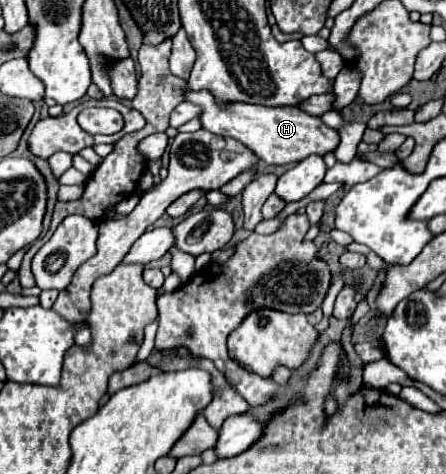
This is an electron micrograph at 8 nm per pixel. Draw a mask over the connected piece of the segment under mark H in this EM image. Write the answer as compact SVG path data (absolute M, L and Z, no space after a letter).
M187 91L185 101L197 103L203 109L201 123L207 131L241 141L269 165L299 163L309 155L325 157L327 153L333 153L339 145L339 135L335 129L327 127L319 117L305 113L299 107L257 107L249 103L231 103L227 107L219 107L213 95L209 95L207 91Z

